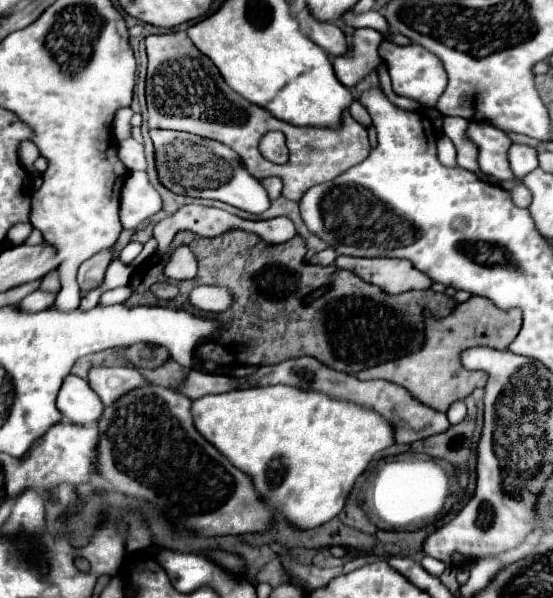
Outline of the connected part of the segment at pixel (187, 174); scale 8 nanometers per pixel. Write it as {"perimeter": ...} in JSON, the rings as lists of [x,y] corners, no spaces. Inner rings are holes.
{"perimeter":[[[155,129],[149,131],[149,135],[155,145],[155,163],[157,163],[159,181],[169,191],[187,197],[217,199],[253,215],[261,215],[263,211],[269,209],[271,205],[269,193],[265,191],[259,179],[249,175],[249,171],[241,163],[241,157],[235,151],[231,151],[227,145],[215,139],[205,139],[183,131]]]}

